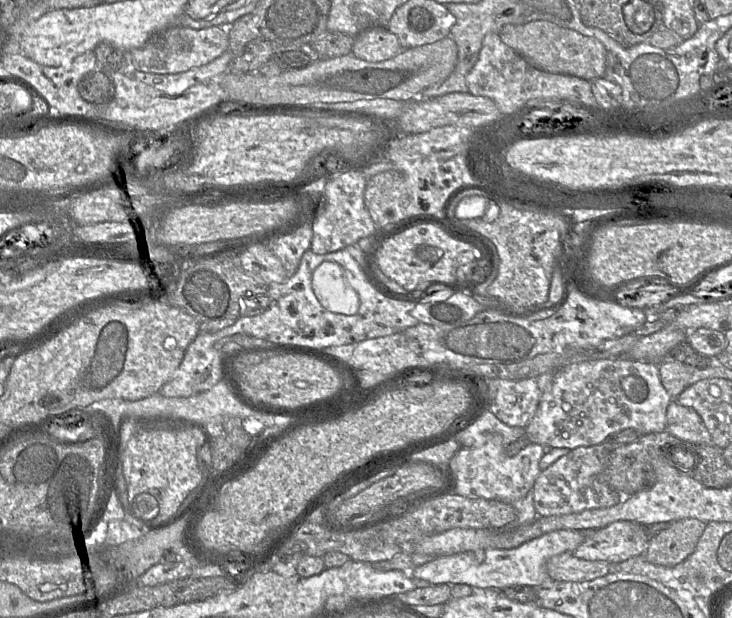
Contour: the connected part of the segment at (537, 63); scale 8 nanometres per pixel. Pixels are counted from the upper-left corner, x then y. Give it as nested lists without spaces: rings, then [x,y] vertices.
[[[535,20],[521,25],[506,24],[498,34],[504,44],[537,68],[585,80],[604,77],[606,50],[596,38],[584,36],[546,20]]]

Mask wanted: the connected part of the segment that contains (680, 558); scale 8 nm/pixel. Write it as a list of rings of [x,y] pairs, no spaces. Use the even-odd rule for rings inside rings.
[[[694,518],[671,522],[666,529],[650,537],[644,552],[645,560],[666,567],[683,562],[695,550],[705,525]]]

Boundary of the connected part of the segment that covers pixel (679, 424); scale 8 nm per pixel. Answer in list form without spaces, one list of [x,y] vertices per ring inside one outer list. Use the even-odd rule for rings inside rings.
[[[673,401],[666,412],[667,431],[685,444],[712,444],[702,418],[692,408]]]

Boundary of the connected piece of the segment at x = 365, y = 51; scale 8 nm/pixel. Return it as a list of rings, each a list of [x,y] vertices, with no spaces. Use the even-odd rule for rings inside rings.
[[[370,27],[355,37],[351,53],[364,61],[381,62],[401,52],[400,42],[387,27]]]

